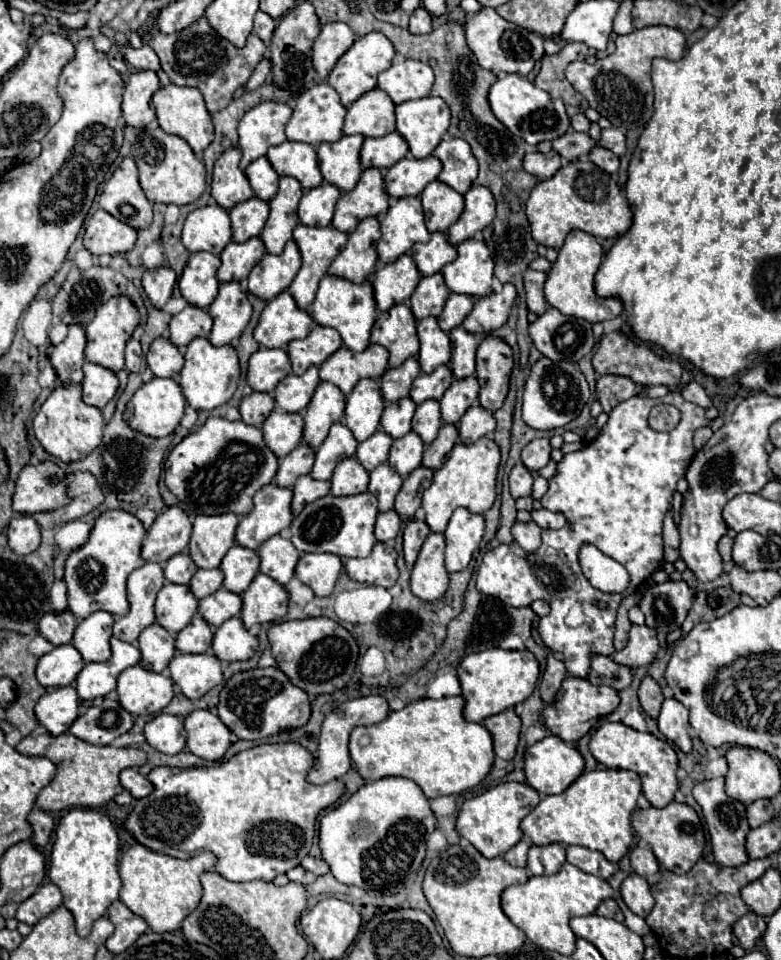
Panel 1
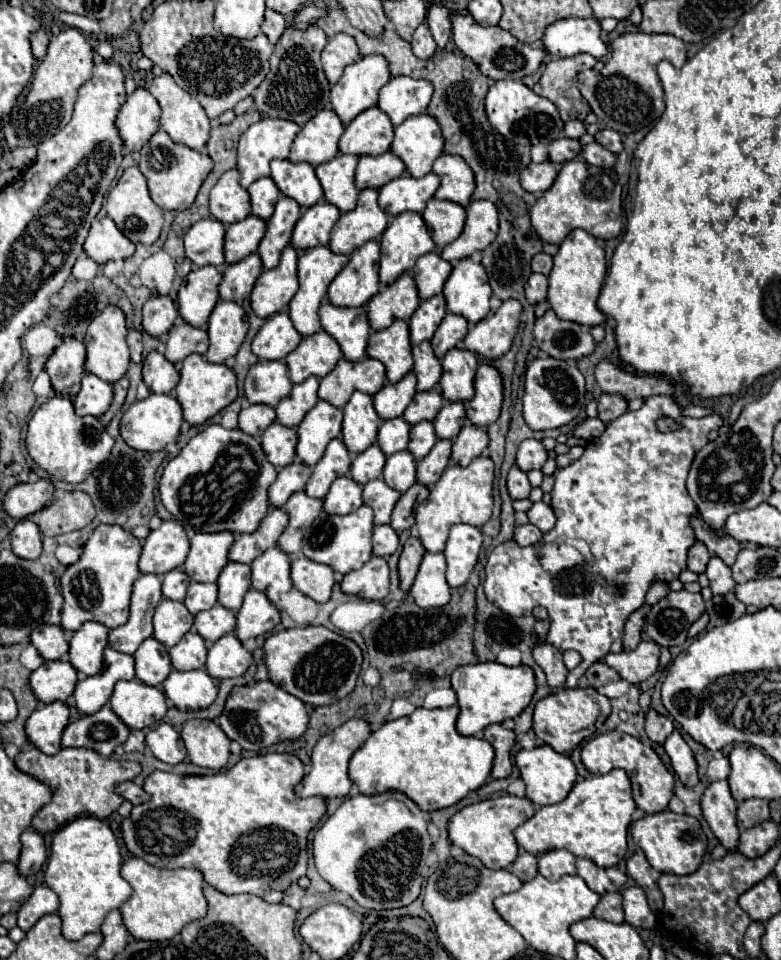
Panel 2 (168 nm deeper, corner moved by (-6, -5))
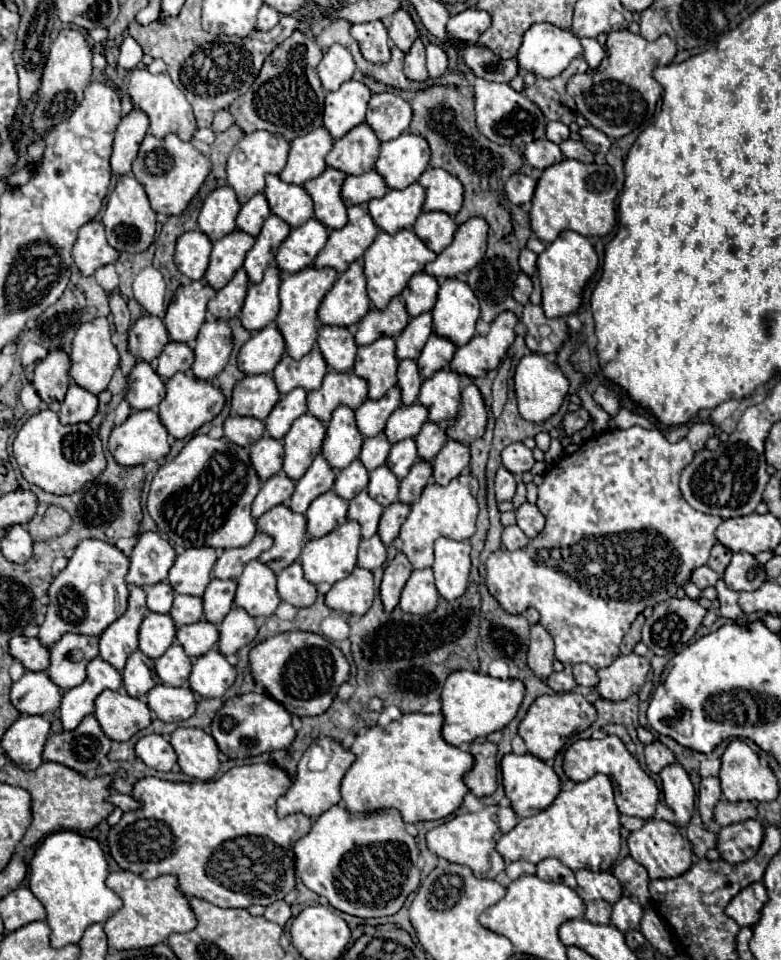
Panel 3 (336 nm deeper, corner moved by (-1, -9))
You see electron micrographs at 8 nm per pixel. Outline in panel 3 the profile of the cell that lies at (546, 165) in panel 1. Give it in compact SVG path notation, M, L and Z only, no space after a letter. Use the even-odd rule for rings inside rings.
M526 174L510 176L506 186L504 186L508 200L516 206L528 206L532 196L534 196L534 188L536 188L536 180L532 180Z

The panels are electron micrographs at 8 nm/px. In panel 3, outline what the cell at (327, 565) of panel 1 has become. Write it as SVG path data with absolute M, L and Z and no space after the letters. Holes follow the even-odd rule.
M298 562L290 564L288 568L284 568L278 574L276 588L278 588L280 600L284 600L296 608L312 606L316 602L316 586L308 584L308 580L304 580L304 572Z

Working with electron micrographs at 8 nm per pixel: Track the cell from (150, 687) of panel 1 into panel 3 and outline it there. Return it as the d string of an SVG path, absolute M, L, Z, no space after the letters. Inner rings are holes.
M104 690L98 694L94 700L94 718L98 720L102 732L114 742L130 740L152 722L148 704L122 690Z

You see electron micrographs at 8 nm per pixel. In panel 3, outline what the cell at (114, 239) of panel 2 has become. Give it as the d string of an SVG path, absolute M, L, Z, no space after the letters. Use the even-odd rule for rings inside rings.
M96 220L84 224L78 232L78 240L72 248L72 258L82 276L94 274L100 266L114 264L118 252L108 244L104 226Z

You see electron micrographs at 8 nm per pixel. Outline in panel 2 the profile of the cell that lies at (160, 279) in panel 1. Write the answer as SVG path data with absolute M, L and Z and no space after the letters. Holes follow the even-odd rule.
M153 294L143 306L143 328L151 336L163 336L173 326L177 318L177 306L171 296Z

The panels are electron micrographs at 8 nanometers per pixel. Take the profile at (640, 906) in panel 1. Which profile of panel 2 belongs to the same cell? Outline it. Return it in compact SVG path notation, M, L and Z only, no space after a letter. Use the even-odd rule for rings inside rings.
M631 886L623 892L623 910L625 910L625 922L635 926L637 930L655 928L657 918L647 904L647 896L643 888Z

